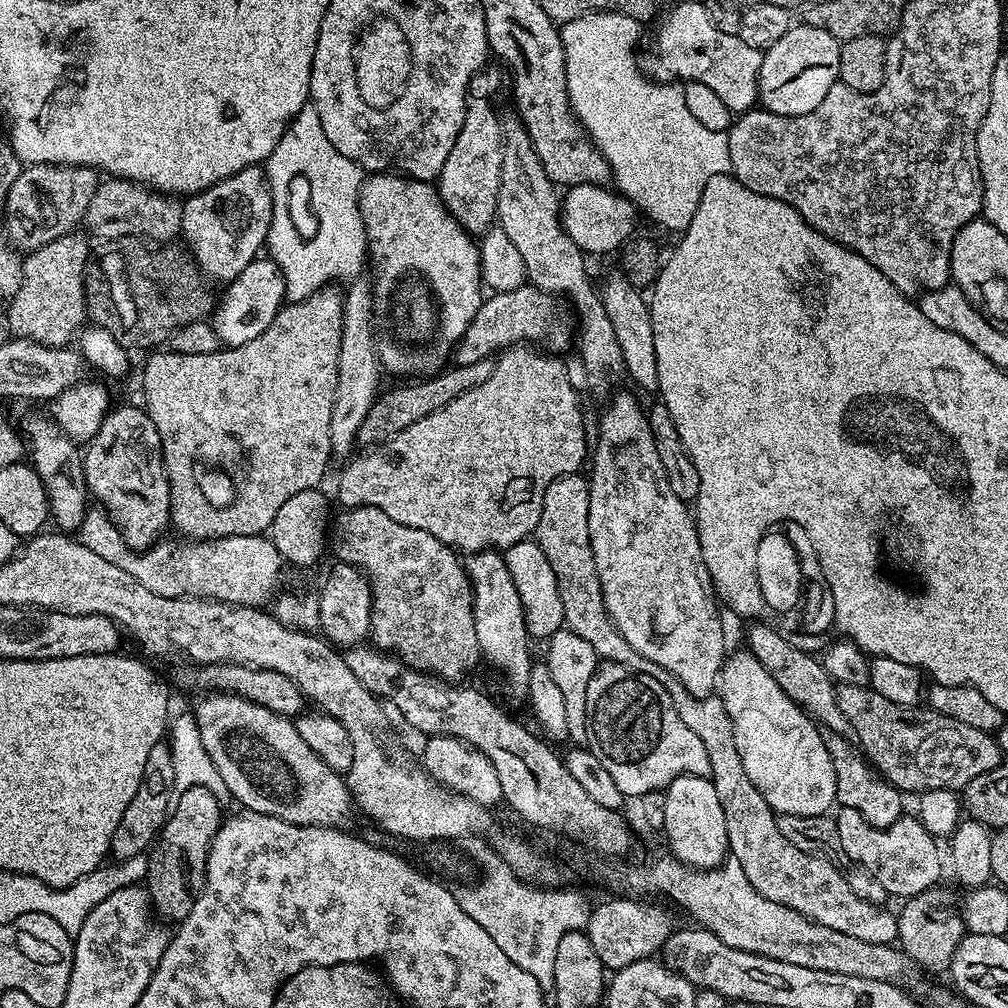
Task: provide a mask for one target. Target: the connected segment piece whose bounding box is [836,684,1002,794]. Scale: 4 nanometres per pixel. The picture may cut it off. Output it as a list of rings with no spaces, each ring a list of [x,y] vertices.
[[[841,684],[836,688],[836,696],[839,709],[846,714],[846,722],[850,722],[852,736],[860,752],[867,758],[871,767],[880,776],[884,775],[892,783],[889,785],[901,793],[919,794],[939,788],[963,790],[980,774],[986,774],[1002,763],[1000,741],[991,732],[974,730],[974,726],[966,726],[966,722],[946,718],[946,714],[938,714],[924,706],[895,705],[871,687]]]

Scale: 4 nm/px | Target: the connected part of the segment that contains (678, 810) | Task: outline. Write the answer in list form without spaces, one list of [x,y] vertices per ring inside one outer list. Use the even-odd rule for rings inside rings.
[[[679,776],[663,789],[665,796],[665,824],[663,835],[668,835],[671,855],[692,868],[715,868],[729,855],[726,834],[726,814],[722,814],[722,802],[718,802],[718,790],[714,790],[707,776]]]

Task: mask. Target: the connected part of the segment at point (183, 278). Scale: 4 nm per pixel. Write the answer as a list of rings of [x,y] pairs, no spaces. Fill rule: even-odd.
[[[124,242],[119,246],[105,247],[108,249],[97,260],[96,257],[89,259],[88,267],[84,270],[87,319],[102,330],[108,330],[124,349],[159,349],[167,345],[180,328],[190,323],[207,321],[213,315],[218,304],[217,297],[212,297],[213,285],[201,272],[187,247],[175,248],[176,246],[169,242],[152,250],[156,252],[136,252],[135,243]]]

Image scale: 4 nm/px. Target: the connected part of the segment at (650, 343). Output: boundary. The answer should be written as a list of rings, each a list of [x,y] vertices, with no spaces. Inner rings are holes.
[[[623,274],[615,275],[605,278],[604,288],[599,289],[599,294],[610,318],[610,326],[614,326],[614,338],[618,338],[622,350],[623,369],[632,375],[638,387],[655,393],[658,389],[658,358],[654,355],[654,326],[649,301],[640,297],[643,296],[641,289],[635,288]]]

